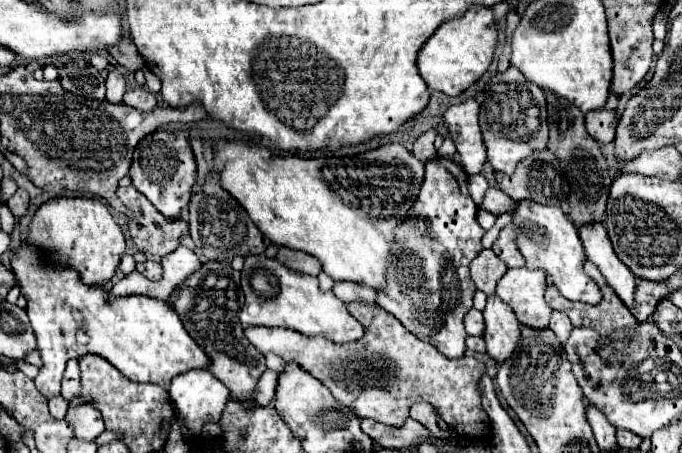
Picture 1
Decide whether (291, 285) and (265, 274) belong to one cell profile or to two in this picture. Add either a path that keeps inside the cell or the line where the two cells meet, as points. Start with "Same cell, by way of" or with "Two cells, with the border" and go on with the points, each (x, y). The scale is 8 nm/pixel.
Same cell, by way of (280, 271)

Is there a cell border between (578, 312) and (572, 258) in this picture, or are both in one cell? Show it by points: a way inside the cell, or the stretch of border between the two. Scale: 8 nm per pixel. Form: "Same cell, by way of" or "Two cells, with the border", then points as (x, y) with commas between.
Two cells, with the border (551, 282), (570, 301), (585, 303), (587, 306), (598, 305), (598, 303), (602, 302), (603, 293), (596, 281), (585, 272), (584, 265), (587, 260)

